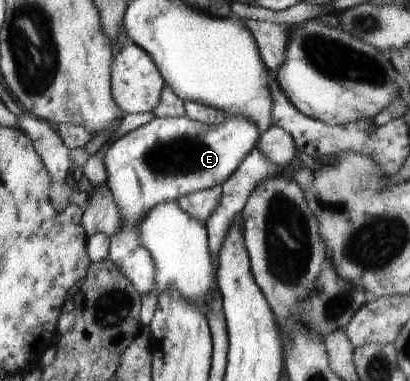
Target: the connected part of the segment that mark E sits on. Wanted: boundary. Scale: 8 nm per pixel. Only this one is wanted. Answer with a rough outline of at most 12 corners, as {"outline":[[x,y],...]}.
{"outline":[[244,116],[154,117],[104,147],[122,216],[109,259],[140,296],[162,202],[220,186],[257,148]]}

